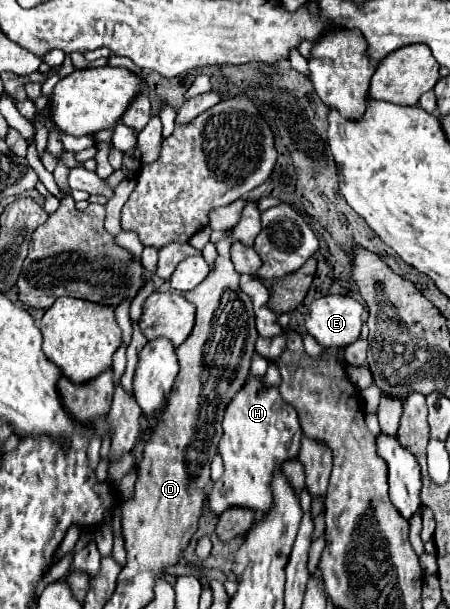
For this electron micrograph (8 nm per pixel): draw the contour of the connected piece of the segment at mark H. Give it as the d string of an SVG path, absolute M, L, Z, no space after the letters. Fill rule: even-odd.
M251 379L237 397L229 403L223 417L223 437L219 441L219 455L223 459L223 475L213 483L205 495L205 503L213 515L221 515L231 507L245 507L253 511L267 511L273 505L271 479L275 471L289 459L295 459L301 449L301 425L297 411L283 401L277 387L263 389L259 379Z

